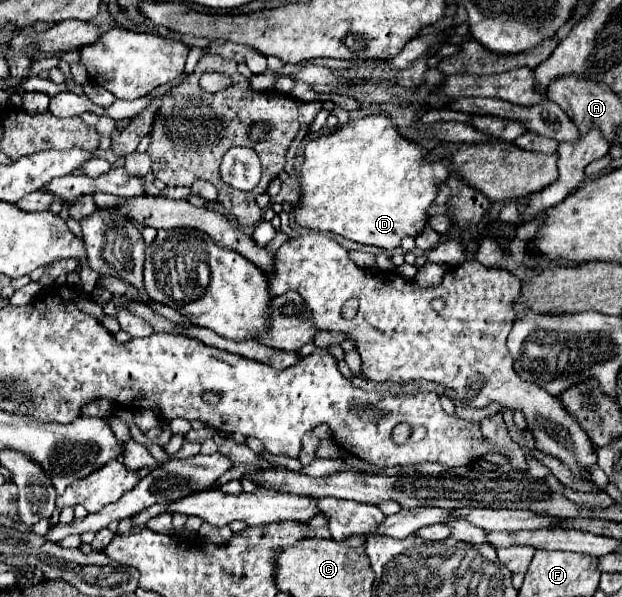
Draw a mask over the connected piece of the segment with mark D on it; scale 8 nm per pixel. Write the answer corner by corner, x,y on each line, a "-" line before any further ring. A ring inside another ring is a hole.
369,115
341,127
335,133
321,135
307,143
299,169
299,197
295,201
295,221
307,229
331,231
351,241
381,249
397,249
403,237
417,237
427,225
427,207
435,201
437,185
449,177
449,159
425,163
427,151
403,139
385,115

